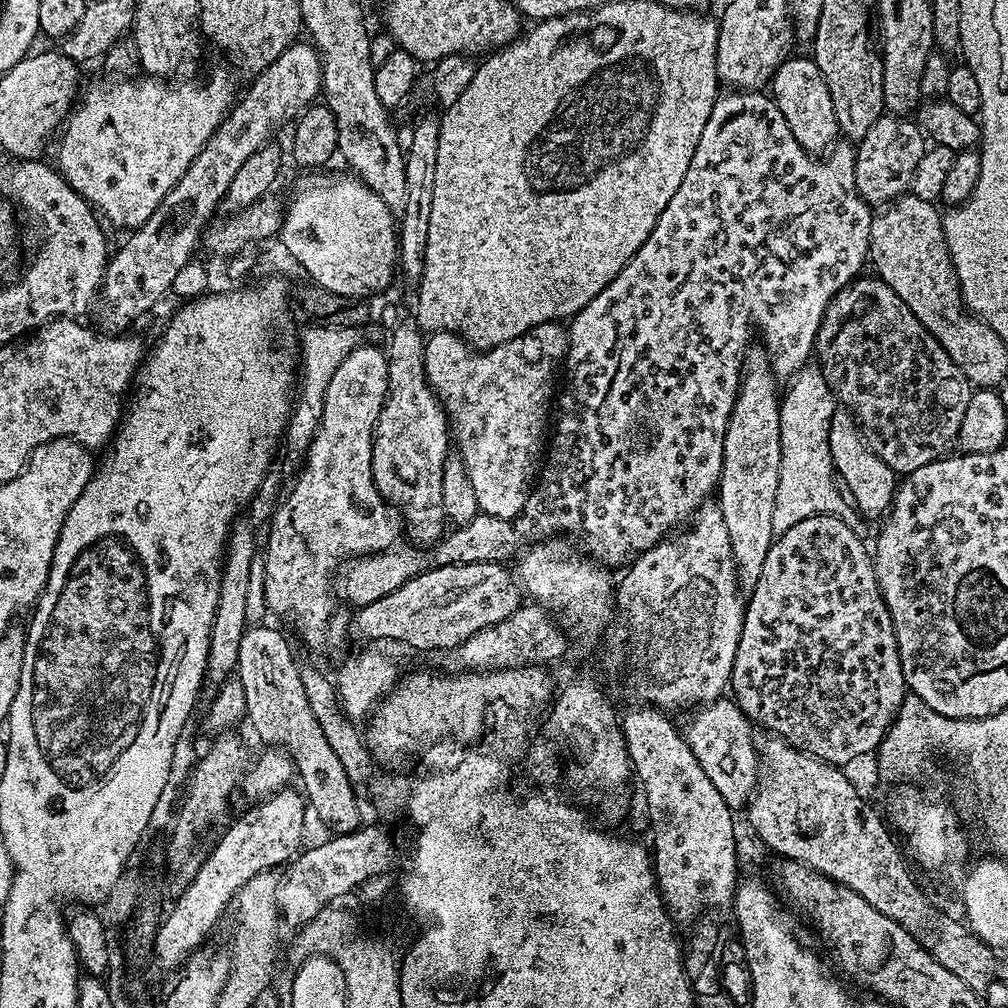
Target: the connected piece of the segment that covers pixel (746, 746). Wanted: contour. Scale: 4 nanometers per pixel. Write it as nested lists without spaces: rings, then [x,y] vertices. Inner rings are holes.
[[[728,696],[697,707],[689,716],[687,726],[684,726],[684,737],[691,752],[710,782],[726,799],[726,804],[733,810],[741,809],[754,791],[758,774],[758,751],[755,740],[752,740],[754,728],[751,721],[737,706],[735,699]]]

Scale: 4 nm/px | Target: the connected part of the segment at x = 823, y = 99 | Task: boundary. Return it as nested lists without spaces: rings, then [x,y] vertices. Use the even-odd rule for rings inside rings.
[[[789,55],[777,66],[770,81],[770,95],[778,110],[782,110],[783,127],[798,138],[798,146],[813,154],[824,154],[840,136],[838,118],[834,118],[834,102],[830,102],[830,86],[826,86],[826,78],[822,78],[822,70],[818,70],[815,60],[807,55],[796,55]]]

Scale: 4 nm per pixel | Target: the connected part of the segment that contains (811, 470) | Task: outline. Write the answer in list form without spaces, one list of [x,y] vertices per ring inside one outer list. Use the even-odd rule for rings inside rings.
[[[805,366],[791,377],[788,389],[780,400],[781,464],[774,502],[773,526],[783,530],[798,526],[811,516],[837,516],[854,534],[867,537],[864,516],[855,507],[846,506],[835,485],[837,474],[830,454],[830,422],[838,409],[838,401],[823,372],[816,366]]]

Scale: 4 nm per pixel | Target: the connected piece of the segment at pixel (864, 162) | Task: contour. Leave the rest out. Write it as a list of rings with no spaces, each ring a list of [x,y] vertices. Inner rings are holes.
[[[885,114],[855,145],[858,194],[869,206],[887,206],[911,189],[914,170],[926,147],[926,137],[915,119]]]

